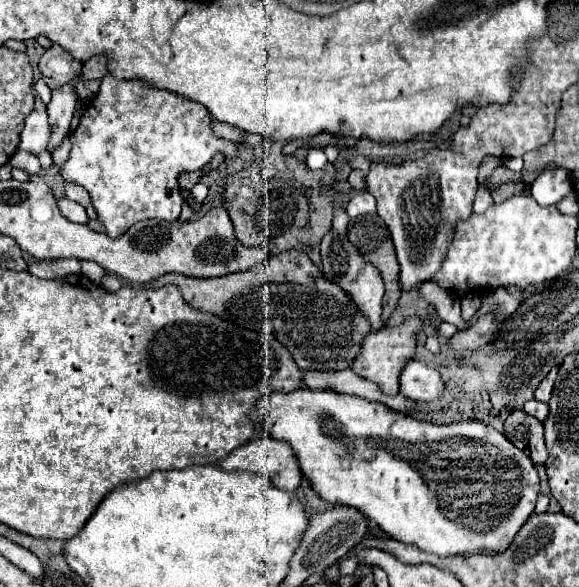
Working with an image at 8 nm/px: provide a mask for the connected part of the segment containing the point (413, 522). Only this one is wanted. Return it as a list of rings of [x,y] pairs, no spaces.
[[[301,387],[291,393],[273,393],[267,399],[257,401],[253,411],[247,413],[247,417],[251,419],[251,423],[261,425],[261,429],[267,429],[273,439],[285,441],[291,445],[303,475],[309,479],[311,487],[319,493],[319,497],[323,501],[329,501],[333,505],[337,505],[337,503],[351,505],[351,507],[359,509],[363,515],[367,515],[371,521],[375,521],[393,539],[407,543],[407,545],[415,545],[417,549],[421,549],[425,553],[435,553],[439,557],[455,557],[455,555],[467,557],[467,555],[475,555],[475,553],[505,551],[511,545],[513,537],[523,527],[523,523],[527,523],[527,519],[533,515],[537,497],[541,493],[539,475],[537,475],[537,469],[531,463],[531,459],[523,451],[513,447],[513,443],[507,441],[503,433],[499,433],[491,425],[485,425],[483,421],[467,419],[467,421],[457,421],[457,423],[447,423],[447,425],[439,425],[439,423],[431,423],[431,421],[417,421],[403,413],[391,411],[389,407],[383,407],[383,403],[367,403],[365,399],[359,399],[357,395],[339,395],[335,391],[311,391],[309,387]]]

